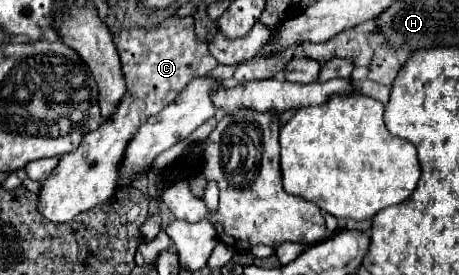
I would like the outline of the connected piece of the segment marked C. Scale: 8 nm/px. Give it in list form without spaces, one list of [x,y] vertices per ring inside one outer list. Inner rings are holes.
[[[172,16],[154,28],[122,28],[116,40],[116,50],[122,62],[126,94],[114,114],[106,118],[96,132],[84,134],[84,142],[80,142],[72,154],[60,156],[56,170],[42,182],[38,210],[44,218],[52,222],[68,222],[82,210],[106,202],[118,190],[116,178],[120,178],[120,158],[124,158],[124,146],[132,140],[136,128],[168,106],[192,78],[206,76],[218,66],[216,58],[208,52],[208,44],[196,38],[194,24],[192,16]]]

